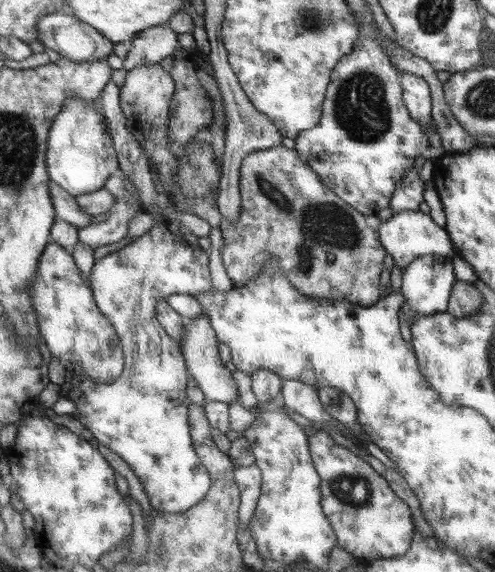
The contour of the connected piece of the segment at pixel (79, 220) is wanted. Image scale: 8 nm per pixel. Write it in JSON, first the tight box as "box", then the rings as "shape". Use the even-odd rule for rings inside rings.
{"box":[49,180,92,229],"shape":[[[52,180],[49,182],[49,187],[50,195],[54,197],[54,205],[61,219],[75,225],[78,229],[92,225],[91,215],[82,209],[77,203],[76,197]]]}

